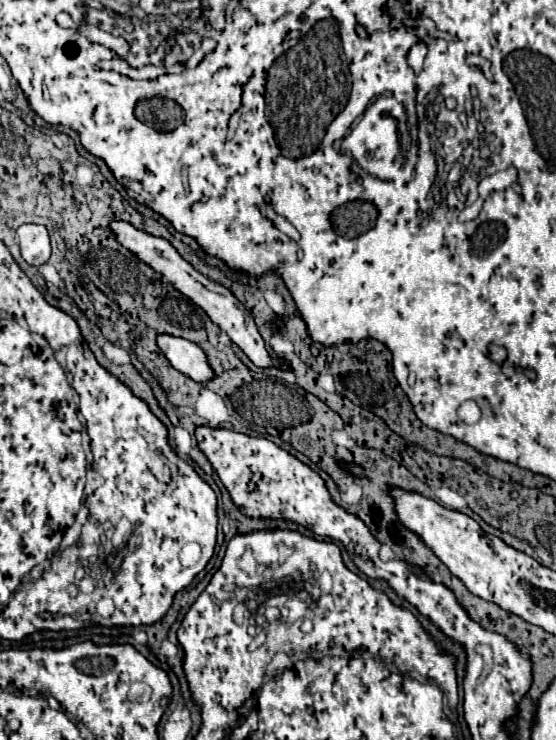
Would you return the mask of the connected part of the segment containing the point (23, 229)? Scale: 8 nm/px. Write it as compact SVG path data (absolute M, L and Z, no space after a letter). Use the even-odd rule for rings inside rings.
M24 223L16 231L22 257L30 265L40 266L50 259L50 237L44 225Z

